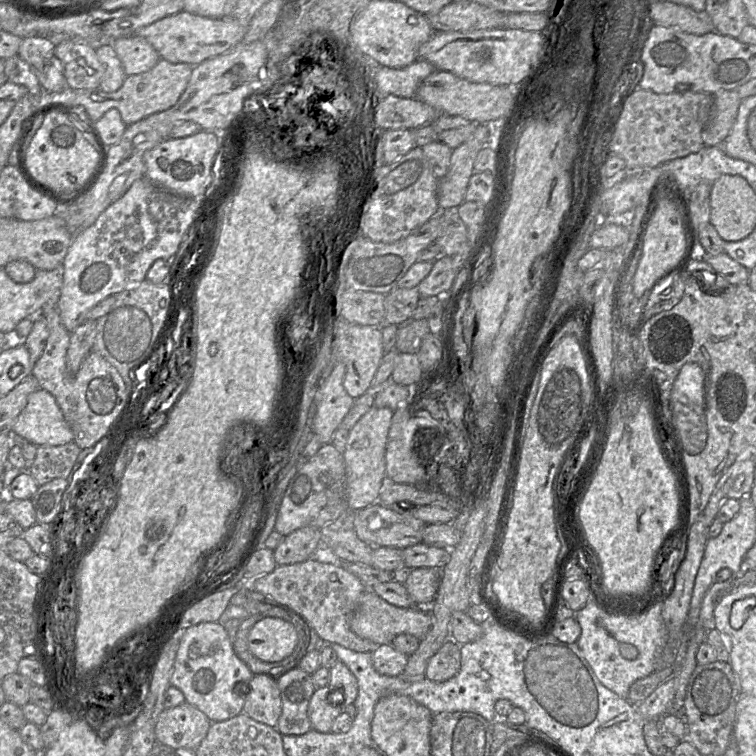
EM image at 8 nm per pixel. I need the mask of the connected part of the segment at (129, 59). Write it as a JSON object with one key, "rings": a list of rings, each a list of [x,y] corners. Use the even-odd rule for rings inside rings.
{"rings":[[[138,35],[117,38],[107,45],[114,48],[126,76],[147,72],[161,59],[154,47]]]}

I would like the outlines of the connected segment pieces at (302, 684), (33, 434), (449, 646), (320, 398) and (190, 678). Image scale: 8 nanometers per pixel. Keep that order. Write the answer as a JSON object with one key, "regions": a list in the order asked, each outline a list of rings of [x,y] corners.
{"regions":[[[[292,668],[277,681],[282,713],[276,728],[281,735],[303,735],[312,730],[308,706],[315,691],[312,674]]],[[[43,388],[28,396],[25,408],[13,425],[12,436],[36,446],[59,446],[74,439],[55,397]]],[[[450,638],[430,658],[425,677],[435,682],[447,681],[459,672],[460,660],[460,644]]],[[[337,363],[315,395],[316,413],[313,419],[313,432],[322,445],[331,442],[334,432],[354,402],[354,398],[343,386],[345,373],[345,365]]],[[[201,622],[187,628],[180,641],[170,684],[179,688],[185,701],[201,710],[211,722],[239,715],[250,692],[252,675],[232,650],[226,629],[218,622]]]]}

